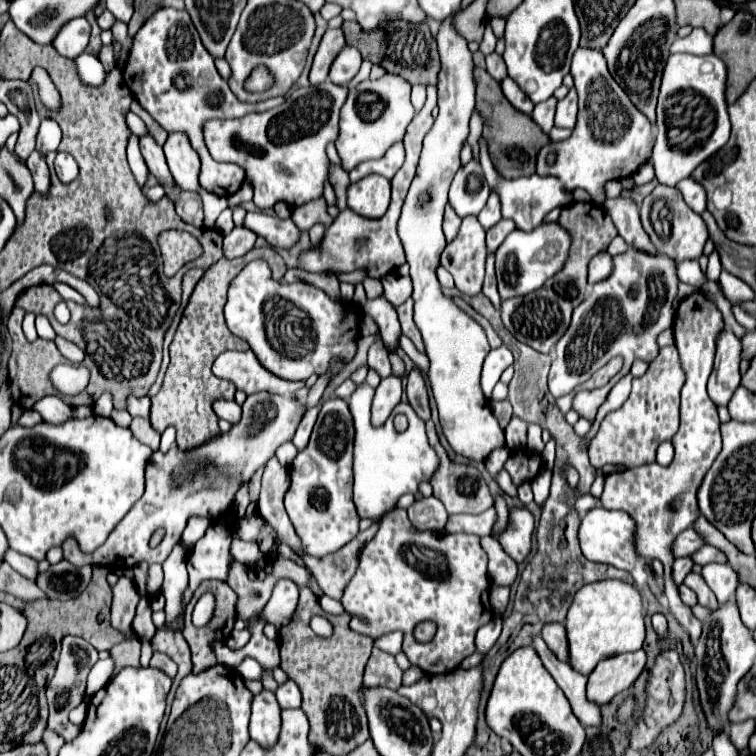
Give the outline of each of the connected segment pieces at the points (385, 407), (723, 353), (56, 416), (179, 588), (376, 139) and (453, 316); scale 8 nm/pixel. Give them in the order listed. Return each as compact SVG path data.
M390 375L380 381L376 395L374 395L374 403L372 403L372 423L374 425L382 425L388 419L392 409L400 403L400 395L402 395L402 385L398 377Z
M724 329L716 341L714 371L708 379L708 395L714 405L726 407L734 391L740 387L740 353L740 339L730 329Z
M44 397L38 403L34 403L34 409L42 415L46 423L52 425L60 425L72 419L72 409L60 397Z
M174 547L164 561L164 585L162 595L166 597L166 625L174 623L182 615L184 607L184 587L188 587L188 571L184 567L186 553L182 547Z
M386 73L380 79L366 79L350 89L340 113L340 135L336 139L336 149L344 171L354 169L366 159L380 159L392 143L404 137L406 125L412 117L414 107L410 103L410 83L400 75Z
M452 17L442 21L440 33L436 37L440 53L440 73L438 73L438 117L424 137L424 147L418 163L416 177L410 185L408 197L402 207L398 221L398 235L404 243L406 259L412 277L412 299L414 299L414 321L422 333L426 355L430 359L430 385L440 411L442 431L452 445L452 449L468 459L486 459L492 449L504 445L504 431L496 423L490 405L480 389L480 369L490 347L484 329L458 309L450 297L444 297L440 283L436 279L436 267L440 265L440 253L446 247L442 217L444 205L448 201L448 187L454 173L460 167L460 149L468 137L468 121L476 101L476 79L472 53L462 39L452 29Z

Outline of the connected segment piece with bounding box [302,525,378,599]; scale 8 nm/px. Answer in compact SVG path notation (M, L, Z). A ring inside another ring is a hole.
M378 525L368 527L366 531L358 533L356 539L352 539L346 547L342 547L340 551L324 557L324 559L314 559L314 557L302 557L306 567L314 573L316 581L320 583L322 591L332 597L332 599L340 599L340 595L344 593L344 587L350 583L352 575L356 573L358 567L358 555L362 551L362 547L376 535Z

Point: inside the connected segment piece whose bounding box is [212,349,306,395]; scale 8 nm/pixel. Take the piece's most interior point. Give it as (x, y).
(242, 368)

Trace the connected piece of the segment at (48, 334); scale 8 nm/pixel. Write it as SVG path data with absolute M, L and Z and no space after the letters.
M38 315L38 317L36 317L36 331L38 331L38 335L40 335L42 339L48 339L48 341L54 341L54 339L56 339L54 329L52 329L48 317L44 317L44 315Z

